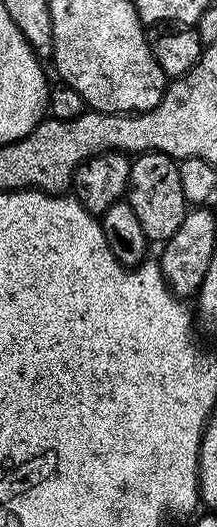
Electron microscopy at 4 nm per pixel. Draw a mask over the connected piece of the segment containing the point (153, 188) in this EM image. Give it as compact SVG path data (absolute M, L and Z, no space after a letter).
M147 151L145 155L137 156L130 164L128 201L151 244L162 245L172 238L188 210L175 159L159 151Z

